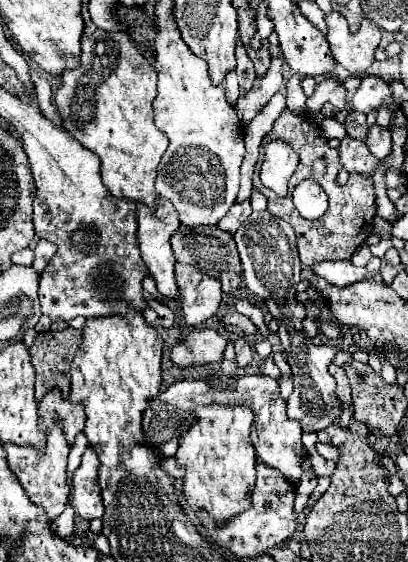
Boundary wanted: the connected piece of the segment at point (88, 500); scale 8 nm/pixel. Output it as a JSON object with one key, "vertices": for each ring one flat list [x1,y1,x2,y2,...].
{"vertices":[[88,446,82,456,80,468,72,476,74,488,72,488,70,504,74,512,86,520,102,518,104,514,104,506,100,502,100,488,96,486,98,464,100,462,96,462,96,452]]}

